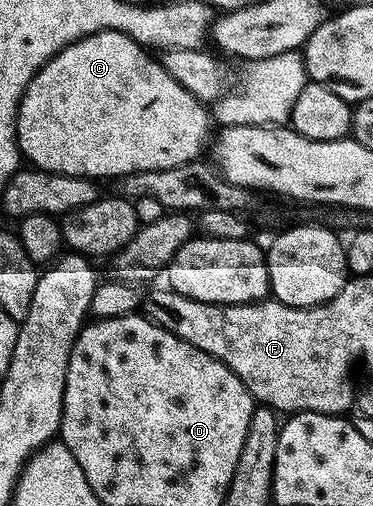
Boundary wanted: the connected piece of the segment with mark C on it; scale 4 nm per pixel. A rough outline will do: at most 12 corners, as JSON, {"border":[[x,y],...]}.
{"border":[[123,32],[60,50],[18,103],[31,168],[197,161],[212,116]]}

